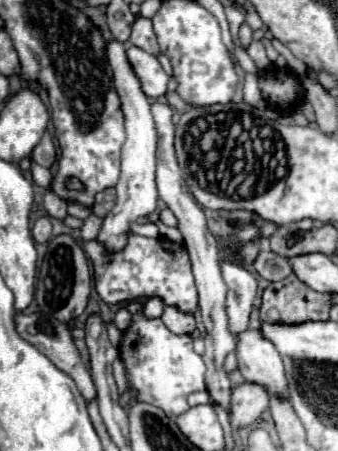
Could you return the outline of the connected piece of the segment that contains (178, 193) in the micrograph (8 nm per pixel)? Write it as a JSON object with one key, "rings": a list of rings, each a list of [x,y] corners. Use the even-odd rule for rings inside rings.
{"rings":[[[155,101],[151,105],[151,113],[155,117],[157,123],[157,131],[159,131],[159,145],[157,145],[157,189],[159,189],[159,197],[167,203],[167,207],[173,211],[173,215],[179,219],[179,231],[183,233],[183,243],[185,249],[189,253],[191,259],[191,267],[193,267],[193,277],[197,283],[197,291],[199,291],[199,309],[201,309],[201,317],[203,317],[203,325],[207,329],[205,335],[205,353],[203,353],[203,361],[207,365],[207,373],[205,373],[205,383],[207,383],[207,391],[213,399],[213,403],[221,405],[227,413],[229,413],[229,399],[231,399],[231,381],[229,375],[223,369],[223,359],[227,357],[227,353],[235,351],[235,337],[229,331],[229,319],[225,313],[225,295],[227,295],[227,285],[221,277],[221,269],[219,269],[219,257],[217,257],[217,239],[213,237],[213,233],[209,231],[207,225],[207,217],[203,207],[193,199],[189,187],[185,185],[183,177],[181,177],[181,169],[177,165],[177,157],[175,157],[175,129],[171,123],[171,115],[173,109],[167,103],[159,103]]]}

